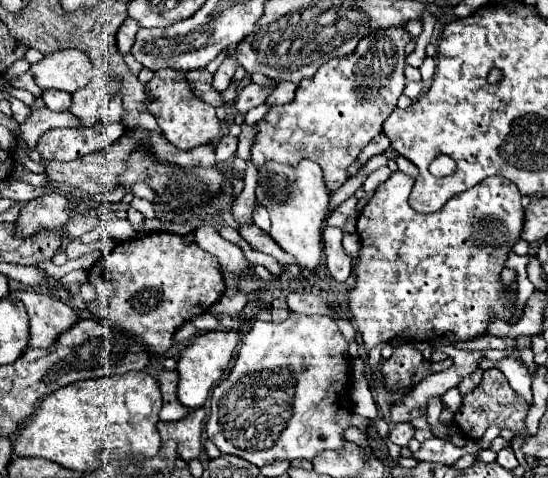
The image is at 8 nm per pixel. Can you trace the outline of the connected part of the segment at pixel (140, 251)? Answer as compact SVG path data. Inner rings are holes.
M149 233L143 239L131 239L119 243L111 253L103 255L103 259L91 269L89 281L97 289L101 297L99 307L89 307L101 319L109 319L123 331L137 335L153 353L163 353L173 345L173 333L185 321L195 315L207 311L225 291L225 281L217 269L217 257L205 253L199 245L185 245L181 235L169 233Z

